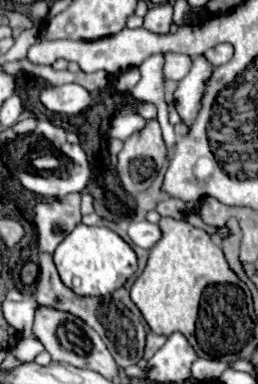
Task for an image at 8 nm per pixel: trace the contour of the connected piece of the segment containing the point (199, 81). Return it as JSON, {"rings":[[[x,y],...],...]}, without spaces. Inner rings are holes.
{"rings":[[[198,55],[192,61],[190,73],[178,83],[178,89],[174,91],[174,103],[184,123],[190,123],[196,119],[202,105],[202,97],[206,93],[206,83],[212,77],[212,71],[214,71],[212,63],[208,63],[204,55]]]}

